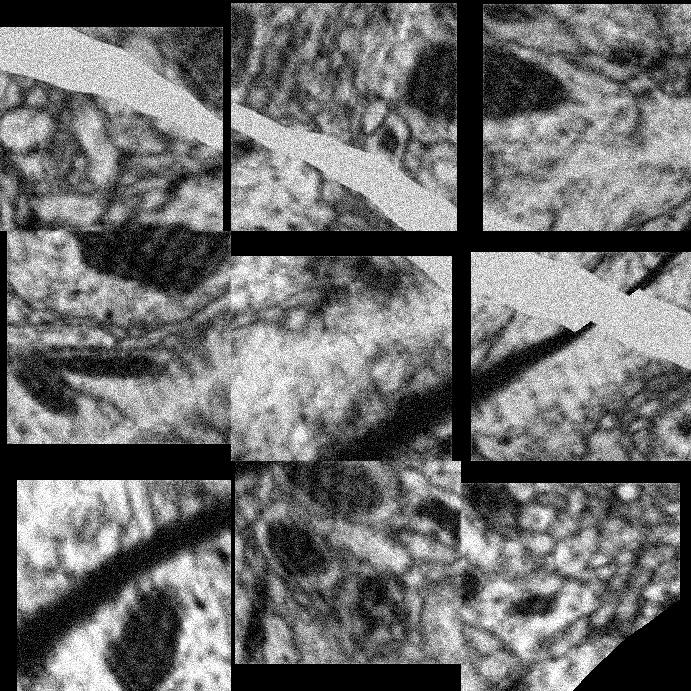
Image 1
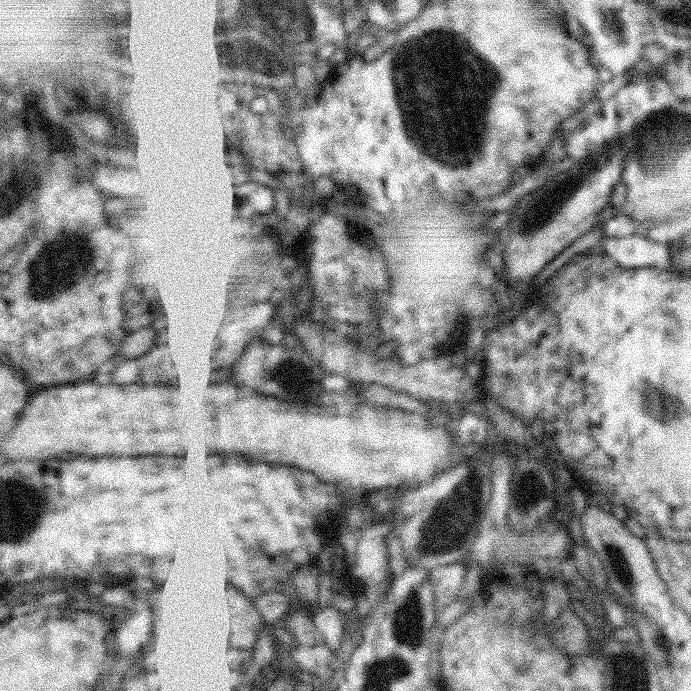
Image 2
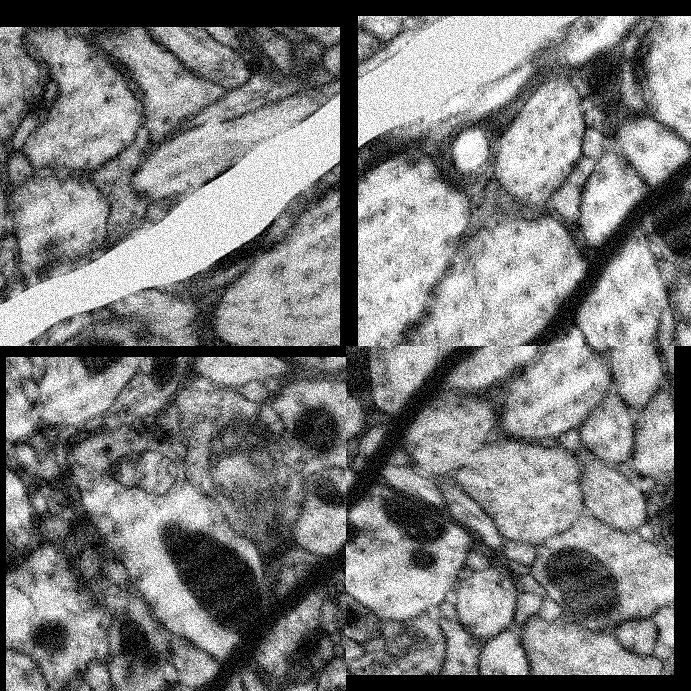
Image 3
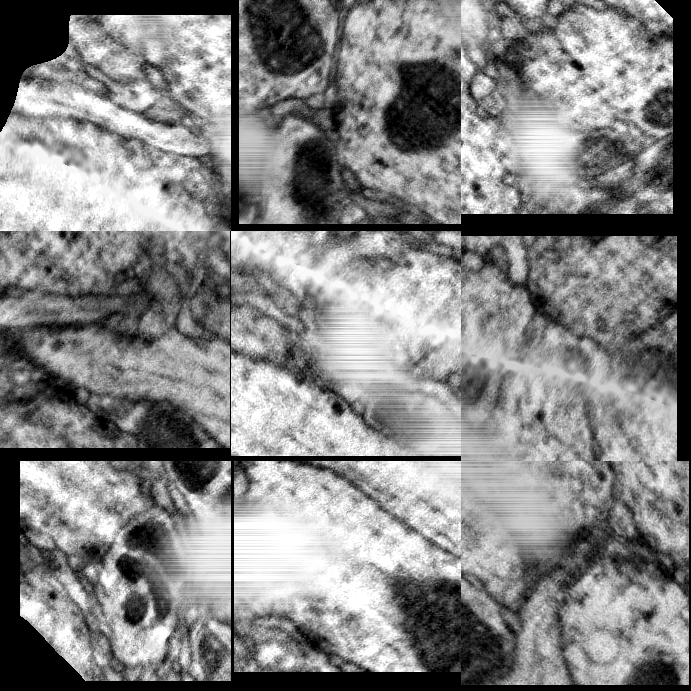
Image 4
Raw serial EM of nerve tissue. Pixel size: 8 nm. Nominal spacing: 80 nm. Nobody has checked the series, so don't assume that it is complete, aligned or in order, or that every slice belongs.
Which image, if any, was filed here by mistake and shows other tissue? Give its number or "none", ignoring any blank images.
3

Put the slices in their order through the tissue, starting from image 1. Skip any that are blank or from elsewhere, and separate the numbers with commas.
1, 2, 4

